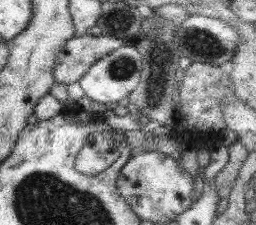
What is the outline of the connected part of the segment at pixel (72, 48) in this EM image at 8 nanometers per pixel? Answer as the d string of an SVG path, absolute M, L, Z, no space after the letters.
M85 34L72 37L56 55L55 71L53 72L55 82L66 86L78 82L94 63L112 51L118 50L118 47L128 45L133 41L109 37L108 35L94 37Z

